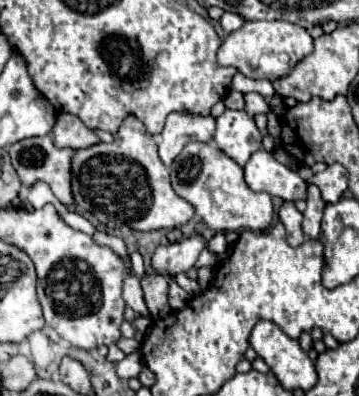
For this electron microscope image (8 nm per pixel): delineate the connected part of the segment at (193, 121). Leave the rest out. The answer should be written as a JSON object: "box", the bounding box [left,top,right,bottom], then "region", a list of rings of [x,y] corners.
{"box":[159,113,215,167],"region":[[[171,113],[159,139],[159,157],[169,167],[181,149],[191,141],[211,141],[215,135],[215,119],[189,117],[187,113]]]}

